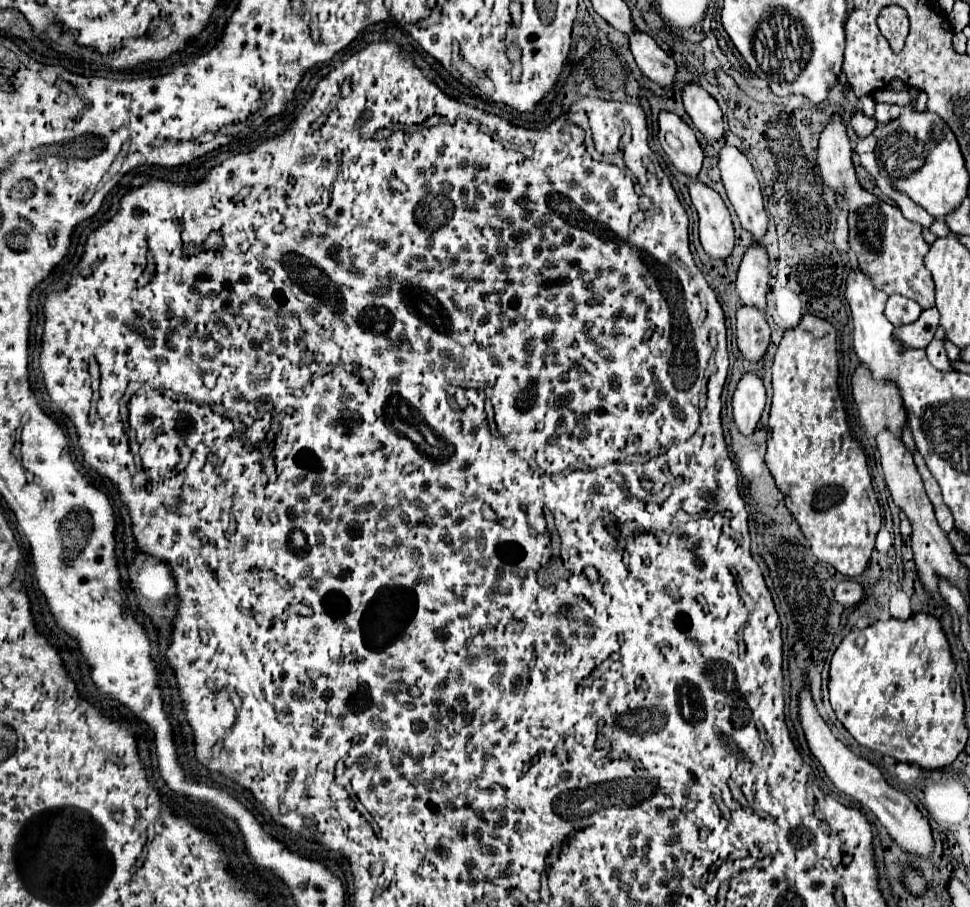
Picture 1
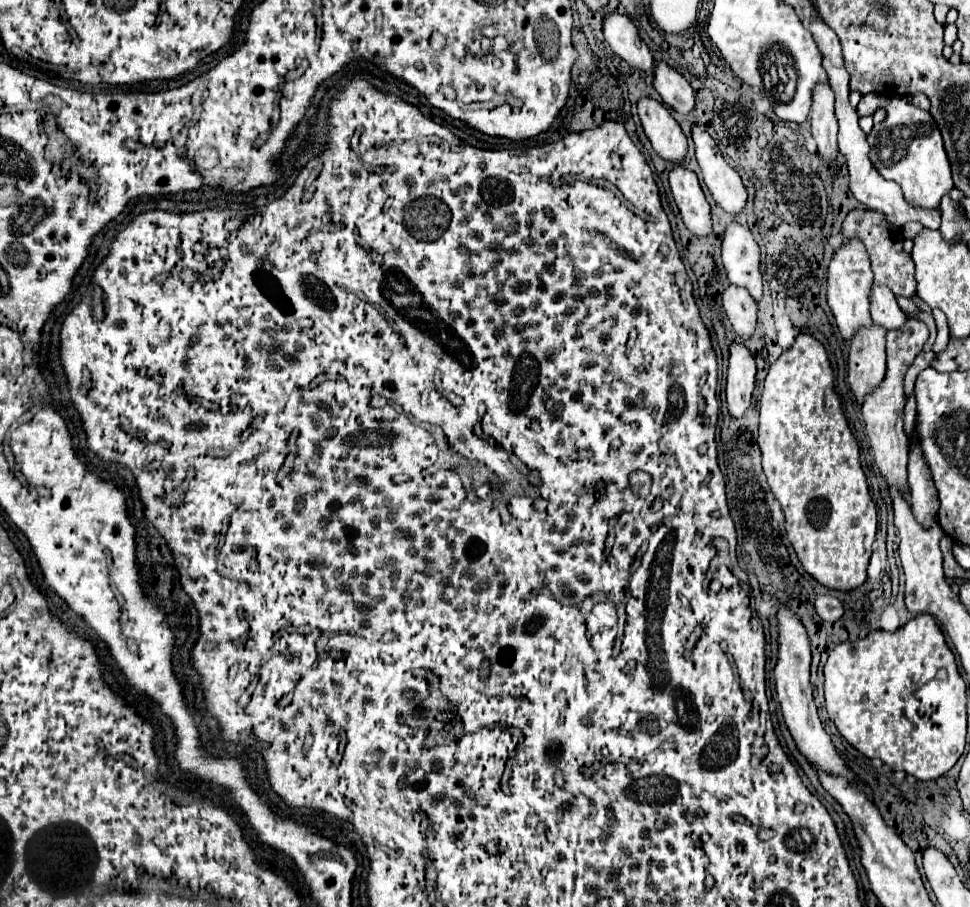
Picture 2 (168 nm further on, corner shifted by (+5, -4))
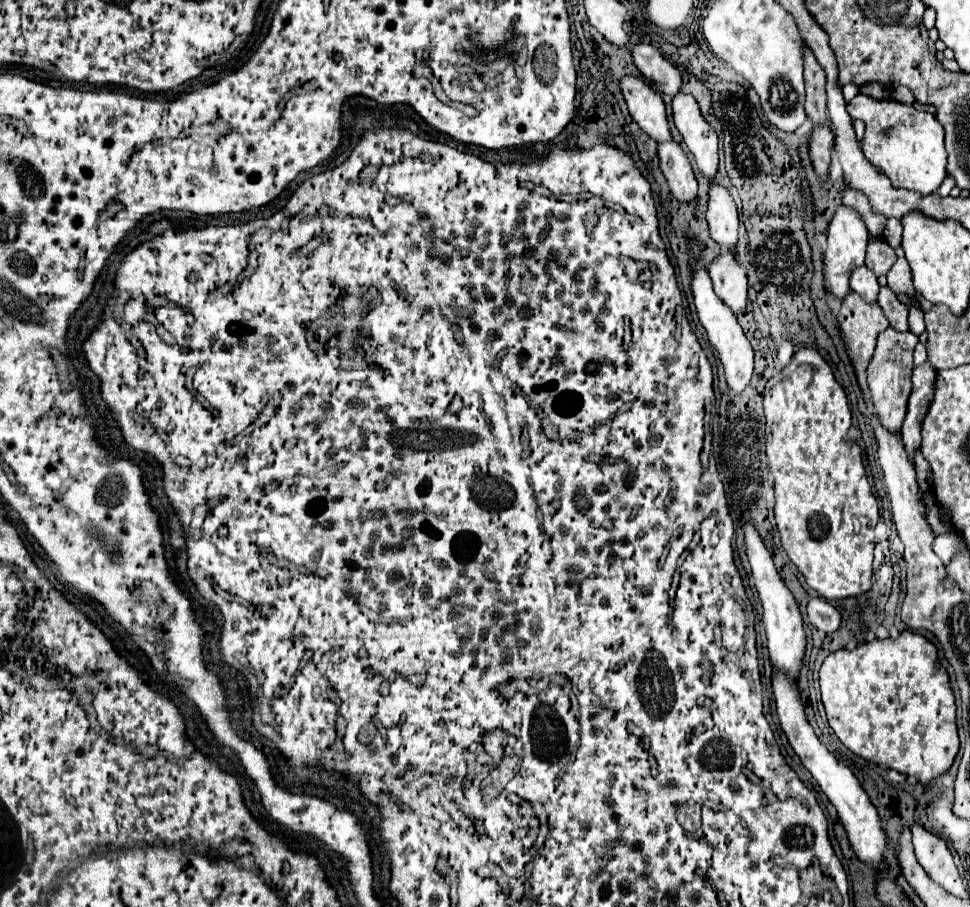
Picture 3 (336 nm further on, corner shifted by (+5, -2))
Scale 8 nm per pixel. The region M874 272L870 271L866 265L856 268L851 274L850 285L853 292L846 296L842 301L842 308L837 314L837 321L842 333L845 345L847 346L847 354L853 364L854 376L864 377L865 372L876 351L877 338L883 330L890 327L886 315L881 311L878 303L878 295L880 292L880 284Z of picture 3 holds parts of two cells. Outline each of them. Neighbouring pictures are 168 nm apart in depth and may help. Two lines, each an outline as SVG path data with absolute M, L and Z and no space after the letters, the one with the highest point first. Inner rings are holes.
M866 265L856 268L851 274L850 285L852 290L868 302L868 304L878 303L880 284L874 272L870 271Z
M854 291L841 301L837 321L854 366L853 374L862 378L876 351L880 332L887 330L890 324L877 303L868 304Z

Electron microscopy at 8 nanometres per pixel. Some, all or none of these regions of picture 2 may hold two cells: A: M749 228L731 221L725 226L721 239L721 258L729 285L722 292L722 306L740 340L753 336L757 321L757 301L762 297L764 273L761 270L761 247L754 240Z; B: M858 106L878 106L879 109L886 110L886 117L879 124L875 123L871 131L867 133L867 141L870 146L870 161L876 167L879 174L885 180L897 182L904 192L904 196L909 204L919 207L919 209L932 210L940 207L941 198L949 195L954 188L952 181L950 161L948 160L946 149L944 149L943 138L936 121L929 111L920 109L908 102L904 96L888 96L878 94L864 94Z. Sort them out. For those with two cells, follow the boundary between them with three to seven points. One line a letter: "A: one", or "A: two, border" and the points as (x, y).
A: two, border (729, 283), (741, 285), (756, 301)
B: one

